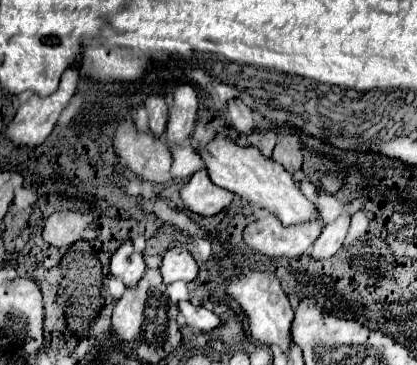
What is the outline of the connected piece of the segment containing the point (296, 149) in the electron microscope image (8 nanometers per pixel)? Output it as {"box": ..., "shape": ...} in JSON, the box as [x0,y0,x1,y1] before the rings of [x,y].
{"box":[273,133,303,173],"shape":[[[285,133],[285,135],[281,135],[277,145],[275,145],[273,159],[277,163],[281,163],[289,173],[295,173],[297,169],[301,169],[303,149],[301,149],[299,135],[297,133]]]}

